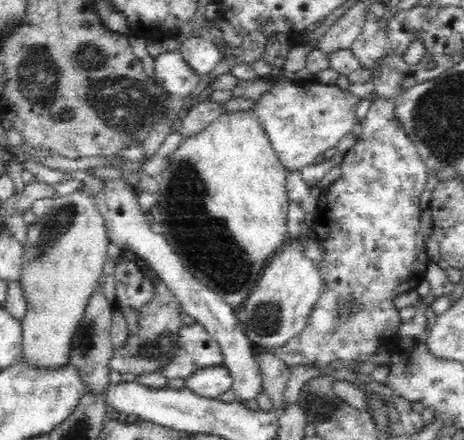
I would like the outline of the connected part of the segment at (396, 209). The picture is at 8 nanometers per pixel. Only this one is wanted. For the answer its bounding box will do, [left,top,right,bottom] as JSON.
[273,95,431,367]

